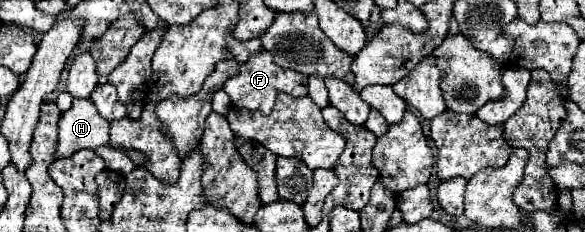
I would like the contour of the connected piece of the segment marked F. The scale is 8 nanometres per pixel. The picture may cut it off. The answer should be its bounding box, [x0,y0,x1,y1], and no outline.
[223,51,307,115]

